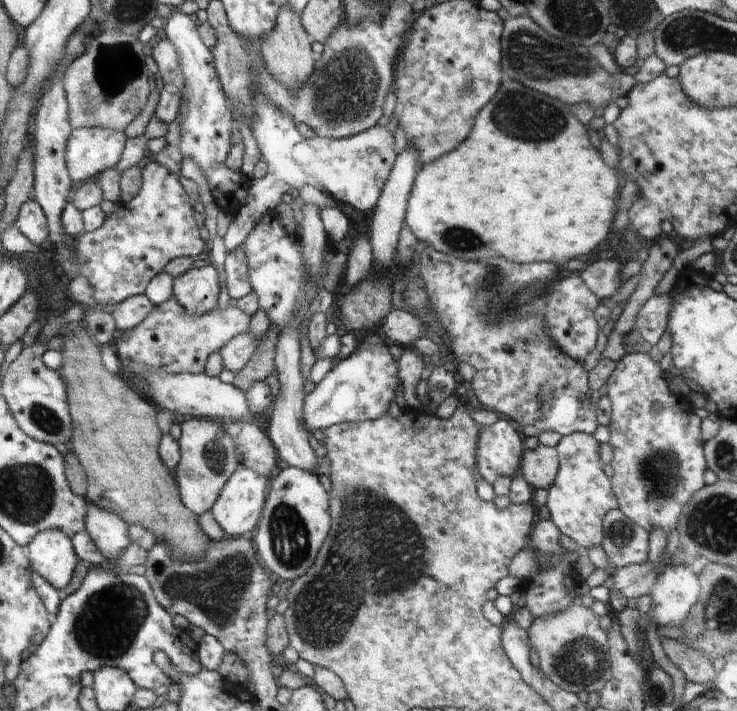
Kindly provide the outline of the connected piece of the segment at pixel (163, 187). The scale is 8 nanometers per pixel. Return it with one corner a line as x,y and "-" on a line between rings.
152,161
144,169
144,183
140,194
128,202
120,203
121,207
111,216
106,224
97,231
85,231
77,239
78,262
82,264
80,277
89,280
95,290
95,298
100,304
120,304
127,298
146,295
150,282
167,270
168,264
178,257
205,257
206,242
200,234
200,224
189,191
177,176
160,162

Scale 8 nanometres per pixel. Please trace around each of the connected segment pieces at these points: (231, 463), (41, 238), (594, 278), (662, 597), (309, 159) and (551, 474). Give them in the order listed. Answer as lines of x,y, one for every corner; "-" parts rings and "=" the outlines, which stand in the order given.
195,417
183,422
181,428
179,441
183,459
175,473
182,491
182,500
185,500
188,508
200,515
213,510
221,498
222,487
232,472
241,466
241,462
237,455
237,444
226,434
220,421
=
28,201
20,211
17,226
33,243
39,244
51,238
51,222
45,208
37,201
=
603,259
592,262
580,274
582,275
582,280
591,290
598,292
599,295
604,295
602,300
608,301
607,296
616,293
625,283
620,268
620,262
613,263
612,260
=
679,563
665,564
662,574
656,578
651,592
651,615
653,622
661,626
680,627
680,624
686,620
690,608
697,603
700,585
698,575
689,569
687,564
=
260,86
254,88
254,120
252,136
260,149
261,160
268,165
267,174
253,179
249,190
249,202
234,213
230,228
223,236
226,252
242,246
250,228
258,224
268,212
276,210
282,196
294,187
314,186
321,192
330,194
335,201
368,212
380,202
381,192
396,166
394,136
385,127
369,128
366,132
343,138
319,137
307,139
297,130
290,116
270,100
=
541,443
534,449
526,449
521,476
533,490
547,489
555,482
561,462
557,449

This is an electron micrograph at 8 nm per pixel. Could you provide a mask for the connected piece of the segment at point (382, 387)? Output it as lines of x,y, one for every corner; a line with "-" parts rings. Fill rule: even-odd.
378,331
359,337
358,348
344,360
335,362
330,372
304,398
304,426
309,434
338,423
376,420
388,412
396,392
402,388
398,361
388,352
389,342

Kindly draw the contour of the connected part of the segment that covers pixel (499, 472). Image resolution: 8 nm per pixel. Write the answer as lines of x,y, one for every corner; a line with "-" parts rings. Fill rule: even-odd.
501,416
494,424
482,429
482,448
478,448
478,474
494,486
499,477
513,478
520,464
522,440
510,426
508,418

